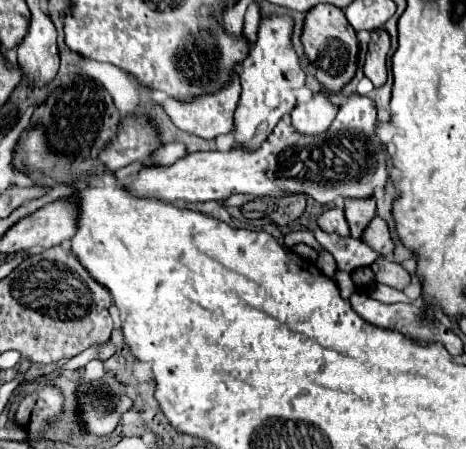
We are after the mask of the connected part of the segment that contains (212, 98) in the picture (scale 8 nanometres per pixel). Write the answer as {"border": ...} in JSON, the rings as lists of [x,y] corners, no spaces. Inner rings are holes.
{"border":[[[235,74],[231,84],[225,86],[221,92],[217,94],[205,94],[205,96],[199,96],[199,98],[193,98],[185,104],[181,104],[179,100],[173,100],[173,98],[159,98],[157,104],[163,106],[163,110],[167,112],[167,116],[173,120],[173,124],[177,128],[183,128],[185,132],[191,132],[199,138],[205,138],[205,140],[213,140],[221,134],[231,134],[233,132],[233,114],[235,114],[235,108],[237,108],[237,100],[239,100],[239,94],[241,94],[241,88],[239,88],[239,76]]]}

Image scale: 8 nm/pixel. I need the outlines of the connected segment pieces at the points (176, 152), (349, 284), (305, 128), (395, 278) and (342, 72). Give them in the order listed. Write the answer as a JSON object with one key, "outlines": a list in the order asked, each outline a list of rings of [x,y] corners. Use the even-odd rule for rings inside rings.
{"outlines":[[[[165,144],[161,150],[157,150],[153,160],[159,162],[159,165],[171,165],[175,160],[183,158],[185,154],[187,150],[183,150],[183,144]]],[[[337,270],[335,276],[333,276],[333,280],[337,282],[337,286],[339,286],[339,290],[341,290],[341,296],[343,296],[345,300],[349,300],[349,296],[357,290],[357,288],[355,288],[355,282],[353,282],[353,278],[351,278],[351,274],[347,274],[347,272]]],[[[323,92],[313,94],[309,102],[299,102],[291,112],[295,130],[303,134],[327,132],[335,116],[337,116],[337,106],[333,106],[333,102]]],[[[379,258],[369,268],[375,274],[375,282],[391,286],[391,288],[397,288],[397,290],[403,290],[411,280],[409,272],[401,264],[393,262],[389,258]]],[[[319,4],[311,8],[305,14],[305,28],[301,34],[303,46],[305,46],[305,56],[309,58],[311,66],[315,68],[315,76],[321,82],[321,86],[333,94],[337,94],[353,76],[357,70],[357,52],[359,52],[359,42],[357,34],[347,24],[347,18],[343,10],[331,6],[331,4]]]]}

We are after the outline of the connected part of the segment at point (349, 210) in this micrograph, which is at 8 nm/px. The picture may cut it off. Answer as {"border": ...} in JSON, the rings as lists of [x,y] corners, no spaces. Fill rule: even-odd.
{"border":[[[365,198],[365,200],[345,200],[345,218],[351,230],[351,238],[361,240],[363,230],[375,216],[375,200]]]}

